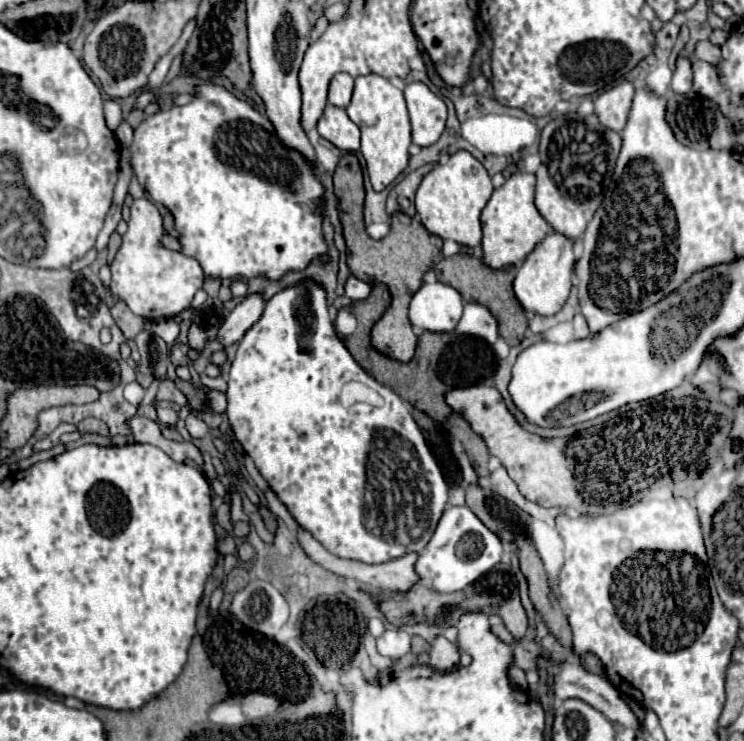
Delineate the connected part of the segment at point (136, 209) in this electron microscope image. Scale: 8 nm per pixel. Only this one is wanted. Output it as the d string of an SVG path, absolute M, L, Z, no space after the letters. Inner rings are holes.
M139 198L131 204L131 218L127 224L129 228L111 264L111 292L117 294L131 312L145 320L177 316L191 304L195 292L203 286L205 274L199 262L161 244L161 236L165 234L163 218L147 198Z

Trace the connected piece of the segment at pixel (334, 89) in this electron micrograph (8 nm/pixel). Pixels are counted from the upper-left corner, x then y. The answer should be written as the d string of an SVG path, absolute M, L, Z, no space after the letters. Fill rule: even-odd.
M345 72L335 74L329 84L329 102L333 106L345 108L351 102L351 94L353 94L353 78Z

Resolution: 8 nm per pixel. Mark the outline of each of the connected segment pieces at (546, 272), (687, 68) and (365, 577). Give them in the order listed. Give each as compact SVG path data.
M551 232L543 242L535 246L535 250L525 258L525 262L519 266L515 280L513 280L513 292L519 304L525 312L533 312L539 316L553 316L557 314L571 290L571 276L573 276L573 242L557 232Z
M685 56L677 58L675 64L675 72L673 72L673 80L671 80L671 88L677 94L685 94L689 92L693 86L693 72L691 72L691 60Z
M297 530L297 542L299 542L299 546L303 548L303 552L311 558L311 560L315 560L319 566L323 566L325 570L329 570L329 572L333 572L333 574L337 574L337 576L343 576L343 578L353 578L353 580L357 580L357 582L361 582L361 584L367 584L367 586L371 586L371 588L377 588L377 590L391 590L391 592L401 592L401 590L409 590L417 580L419 580L419 576L415 574L415 570L413 570L413 564L415 564L415 560L417 560L417 554L415 552L407 552L405 556L401 556L401 558L395 558L395 560L389 560L389 562L381 562L381 564L365 564L365 562L359 562L359 560L343 560L343 558L339 558L339 556L333 556L333 554L329 554L307 530Z

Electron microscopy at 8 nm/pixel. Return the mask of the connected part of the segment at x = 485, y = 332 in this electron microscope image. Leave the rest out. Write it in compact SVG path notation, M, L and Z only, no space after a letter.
M475 302L465 304L463 316L461 316L459 324L455 326L455 332L483 338L489 344L493 344L499 338L497 320L491 316L491 312L487 308L483 308L481 304L475 304Z

